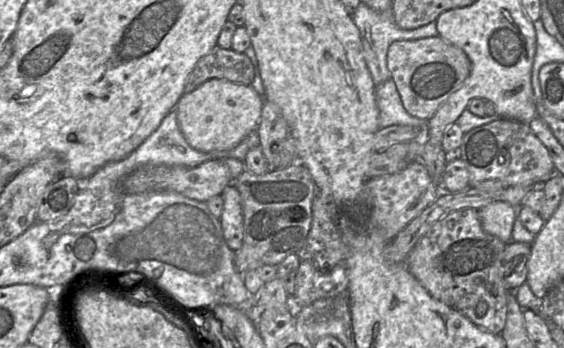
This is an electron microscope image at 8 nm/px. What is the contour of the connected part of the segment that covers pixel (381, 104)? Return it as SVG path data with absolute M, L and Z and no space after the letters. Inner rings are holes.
M392 78L376 87L376 101L379 109L380 129L392 125L411 126L423 131L426 128L428 120L411 116L406 111Z

